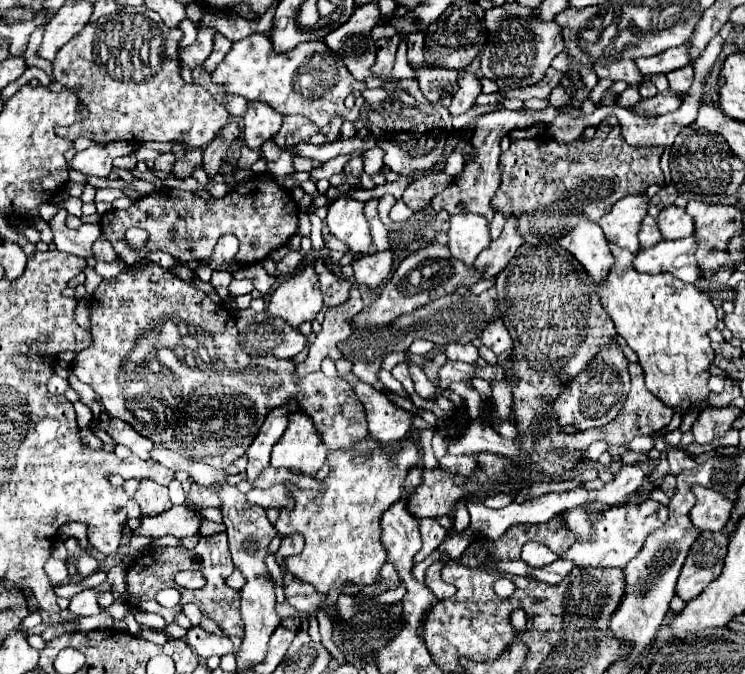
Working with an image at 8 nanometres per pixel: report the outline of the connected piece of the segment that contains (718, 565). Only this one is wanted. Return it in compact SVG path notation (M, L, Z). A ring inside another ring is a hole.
M725 530L701 532L693 542L677 582L677 594L685 602L697 598L703 588L721 574L723 560L727 556L727 542L729 536L725 536Z

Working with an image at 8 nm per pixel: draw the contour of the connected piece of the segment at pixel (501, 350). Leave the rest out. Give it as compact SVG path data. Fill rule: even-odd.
M495 320L493 324L489 324L489 328L485 328L485 332L481 334L481 342L497 356L503 356L513 348L513 340L501 320Z

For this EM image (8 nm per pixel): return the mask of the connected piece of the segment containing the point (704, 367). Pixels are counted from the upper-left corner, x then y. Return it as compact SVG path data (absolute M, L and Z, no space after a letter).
M613 246L611 250L615 256L615 264L611 266L609 276L605 278L605 284L601 284L599 288L601 306L615 322L617 334L625 338L627 344L633 348L633 352L639 356L639 364L645 370L647 388L671 408L677 408L683 400L689 400L691 408L699 406L709 396L707 382L709 382L709 366L713 362L713 348L707 332L717 324L715 306L711 304L709 296L699 288L695 288L693 284L683 284L669 274L659 274L659 276L641 274L633 268L633 258L635 258L633 252L617 246Z

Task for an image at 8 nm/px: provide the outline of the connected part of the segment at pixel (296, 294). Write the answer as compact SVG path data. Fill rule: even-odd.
M307 264L279 284L269 298L267 310L297 328L305 320L315 320L321 306L323 298L317 272L313 264Z

